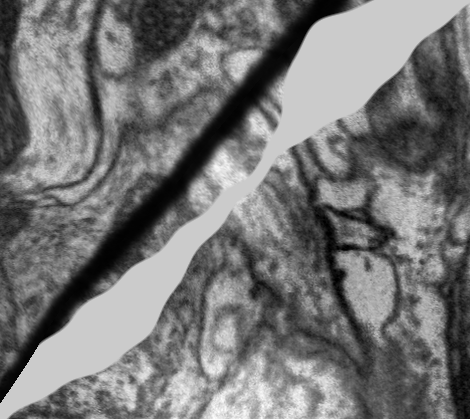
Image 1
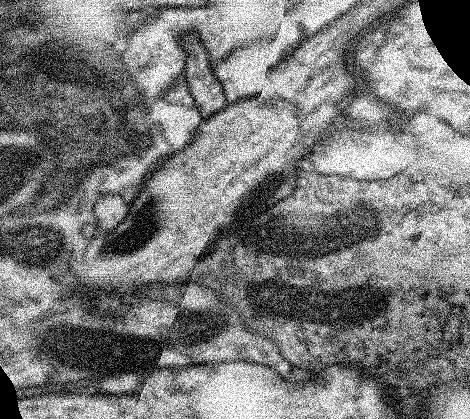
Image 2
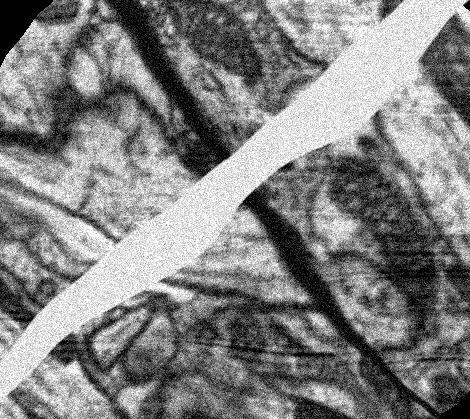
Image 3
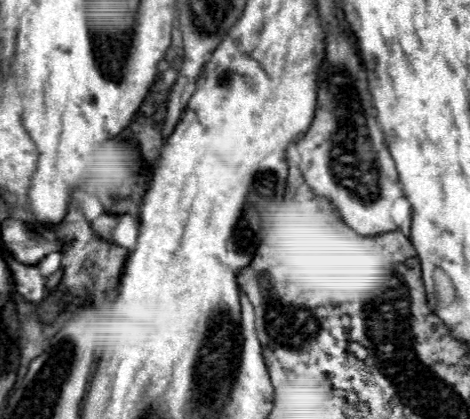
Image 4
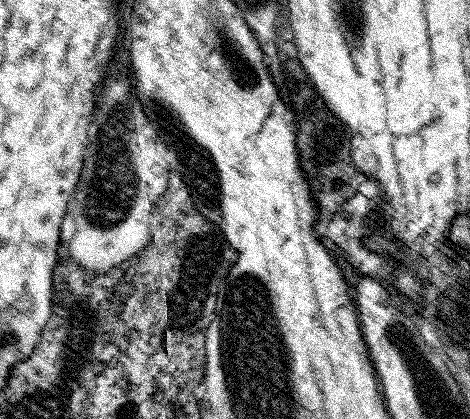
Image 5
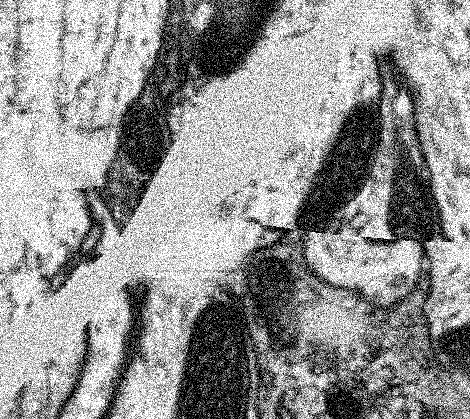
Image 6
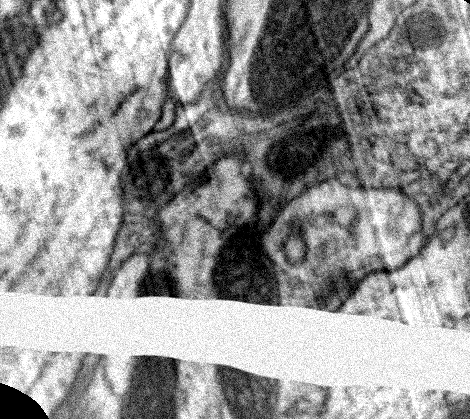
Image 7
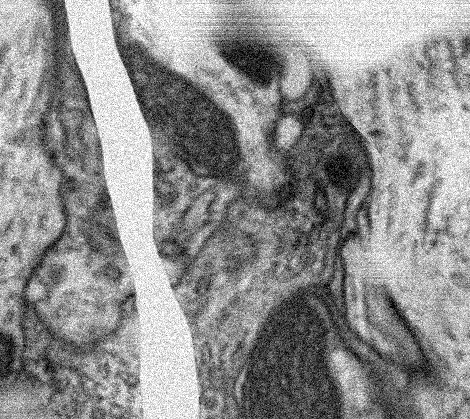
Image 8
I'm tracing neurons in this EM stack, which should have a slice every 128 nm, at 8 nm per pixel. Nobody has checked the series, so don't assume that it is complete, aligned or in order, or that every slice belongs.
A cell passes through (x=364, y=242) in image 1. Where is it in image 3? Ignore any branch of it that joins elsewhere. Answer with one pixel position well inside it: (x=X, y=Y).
(x=107, y=343)

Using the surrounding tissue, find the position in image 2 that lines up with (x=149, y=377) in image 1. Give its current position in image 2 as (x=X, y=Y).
(x=420, y=222)

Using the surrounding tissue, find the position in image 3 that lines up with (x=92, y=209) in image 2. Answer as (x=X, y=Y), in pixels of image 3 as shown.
(x=327, y=345)

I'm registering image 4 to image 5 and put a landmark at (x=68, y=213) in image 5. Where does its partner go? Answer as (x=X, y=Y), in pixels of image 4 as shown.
(x=403, y=199)

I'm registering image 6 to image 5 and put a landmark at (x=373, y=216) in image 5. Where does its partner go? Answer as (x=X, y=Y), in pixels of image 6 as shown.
(x=65, y=215)

